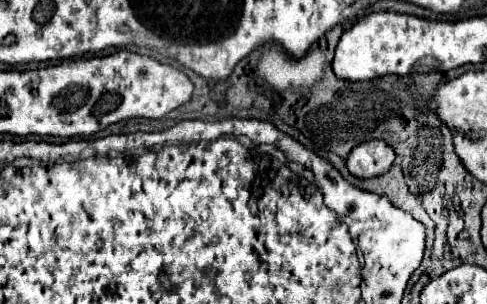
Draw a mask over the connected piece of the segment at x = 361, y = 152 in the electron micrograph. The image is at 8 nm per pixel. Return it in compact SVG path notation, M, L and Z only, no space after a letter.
M374 139L354 147L346 159L346 165L354 177L370 179L384 175L394 165L394 159L396 159L394 149L388 143Z

